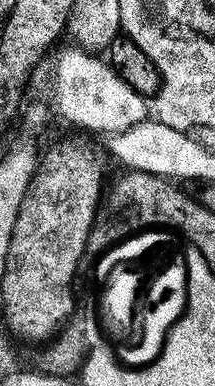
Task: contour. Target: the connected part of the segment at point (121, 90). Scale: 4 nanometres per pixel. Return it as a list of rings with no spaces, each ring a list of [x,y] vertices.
[[[83,49],[65,51],[57,59],[57,111],[69,123],[112,135],[148,118],[146,96],[135,93],[106,61]]]

